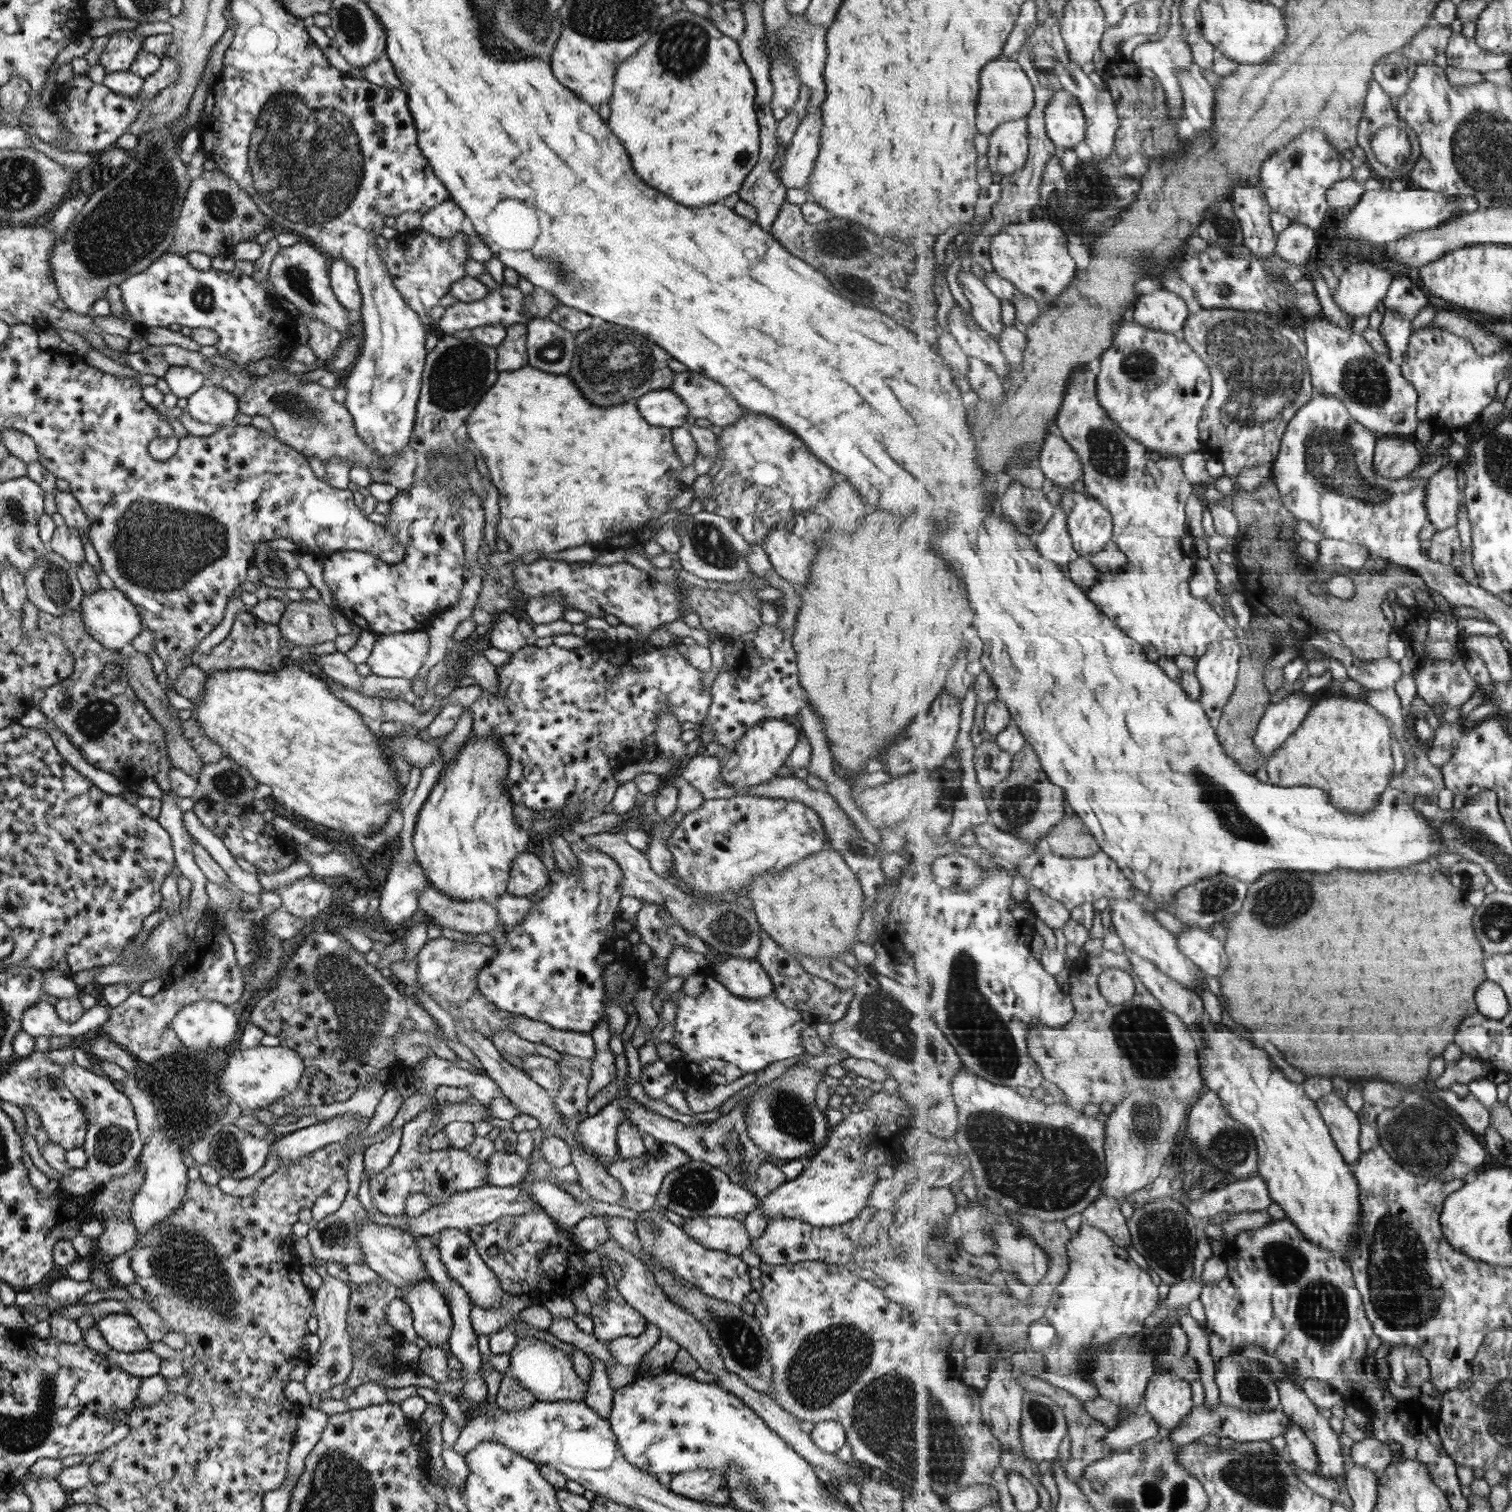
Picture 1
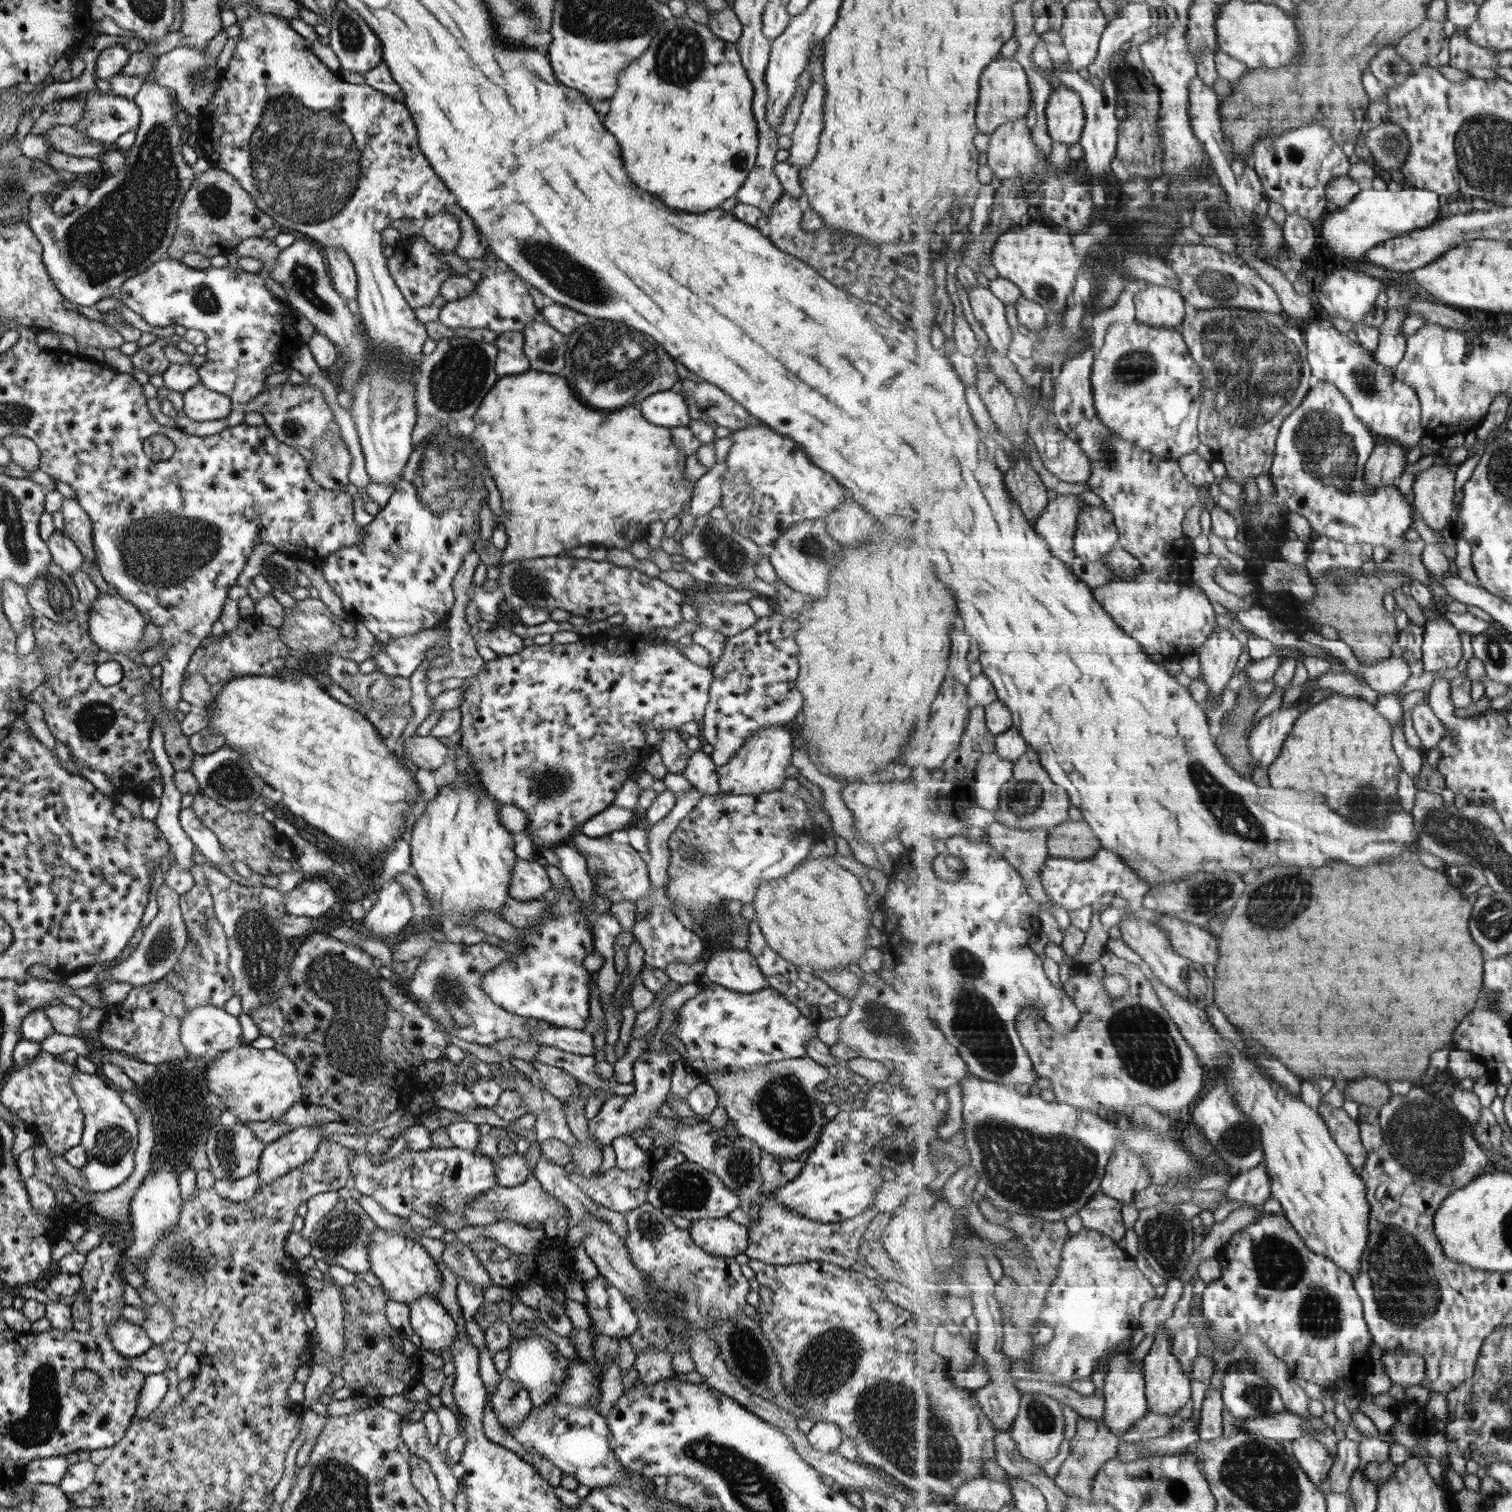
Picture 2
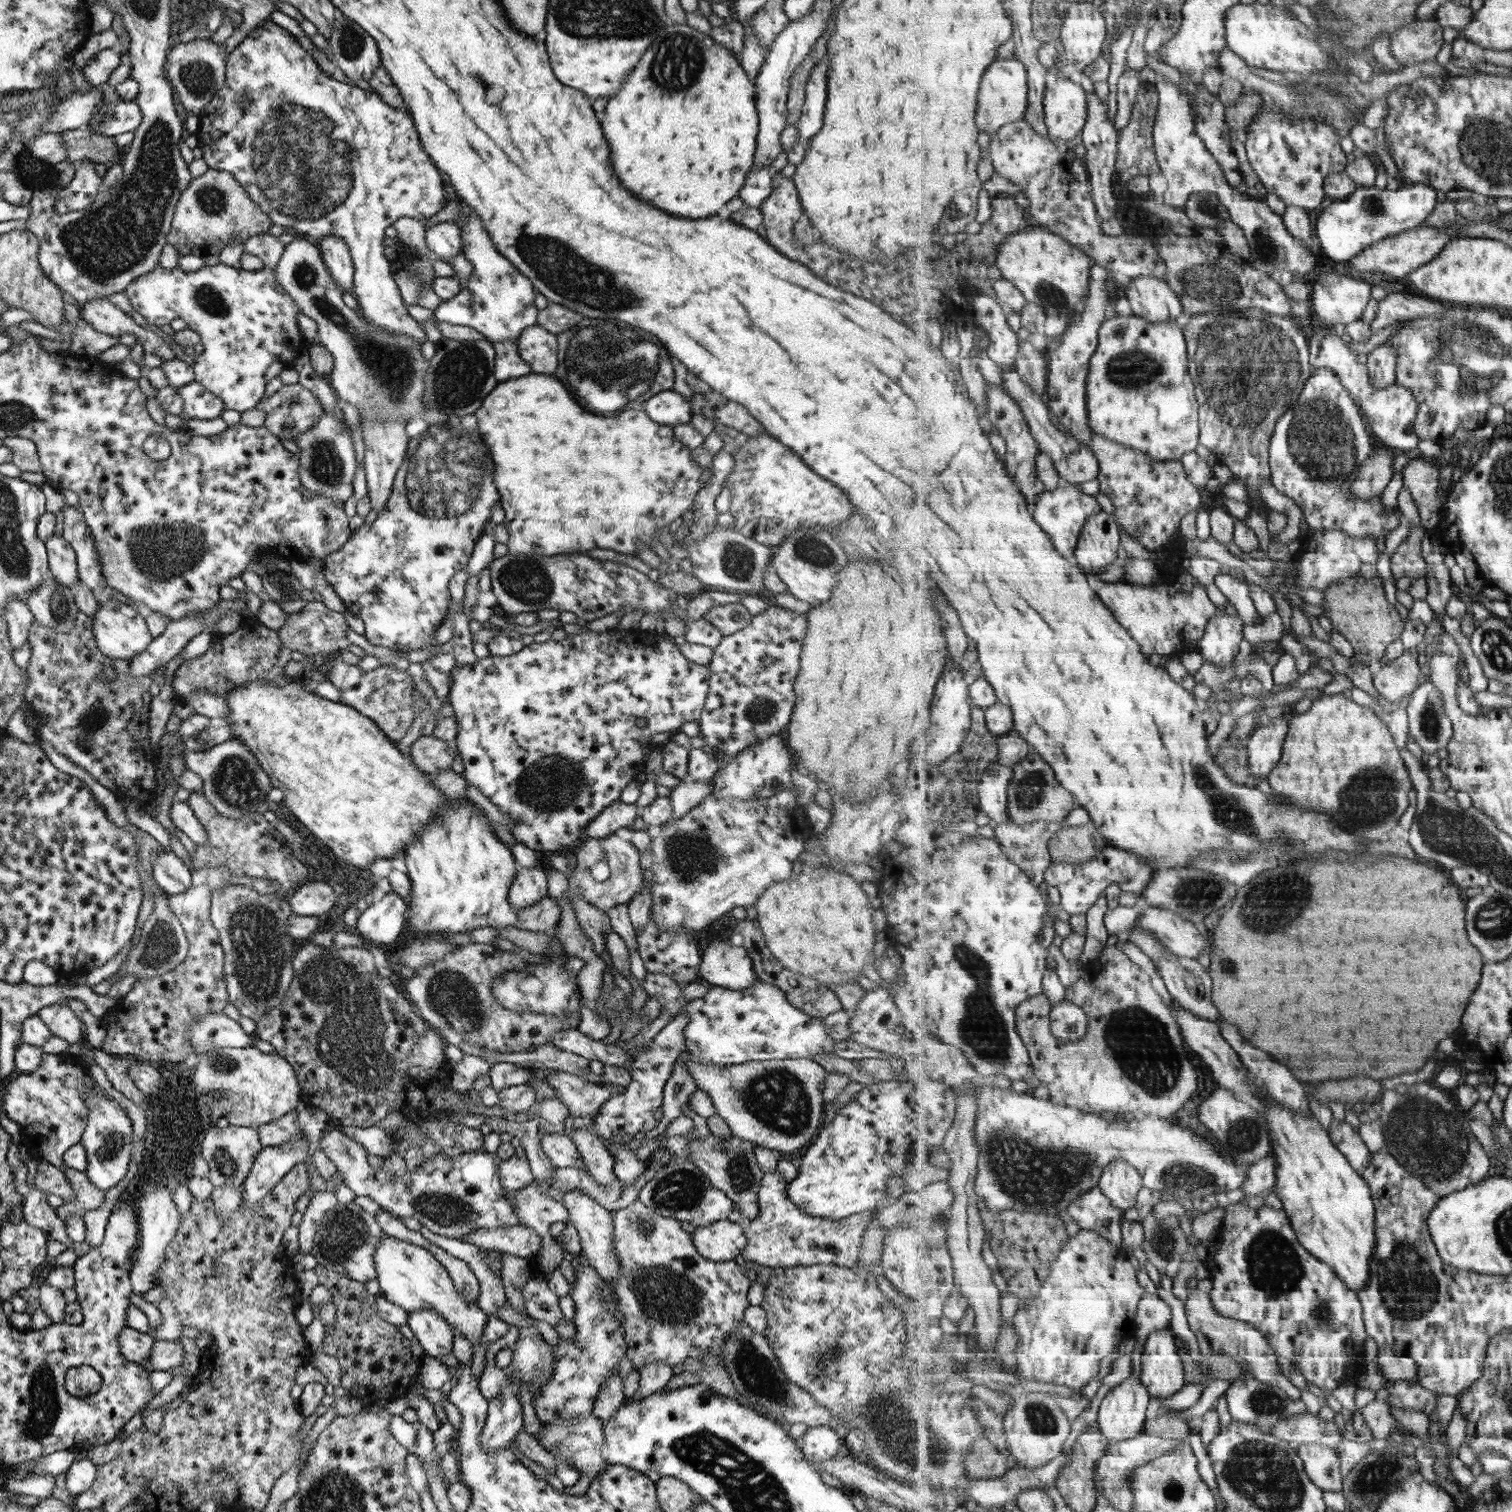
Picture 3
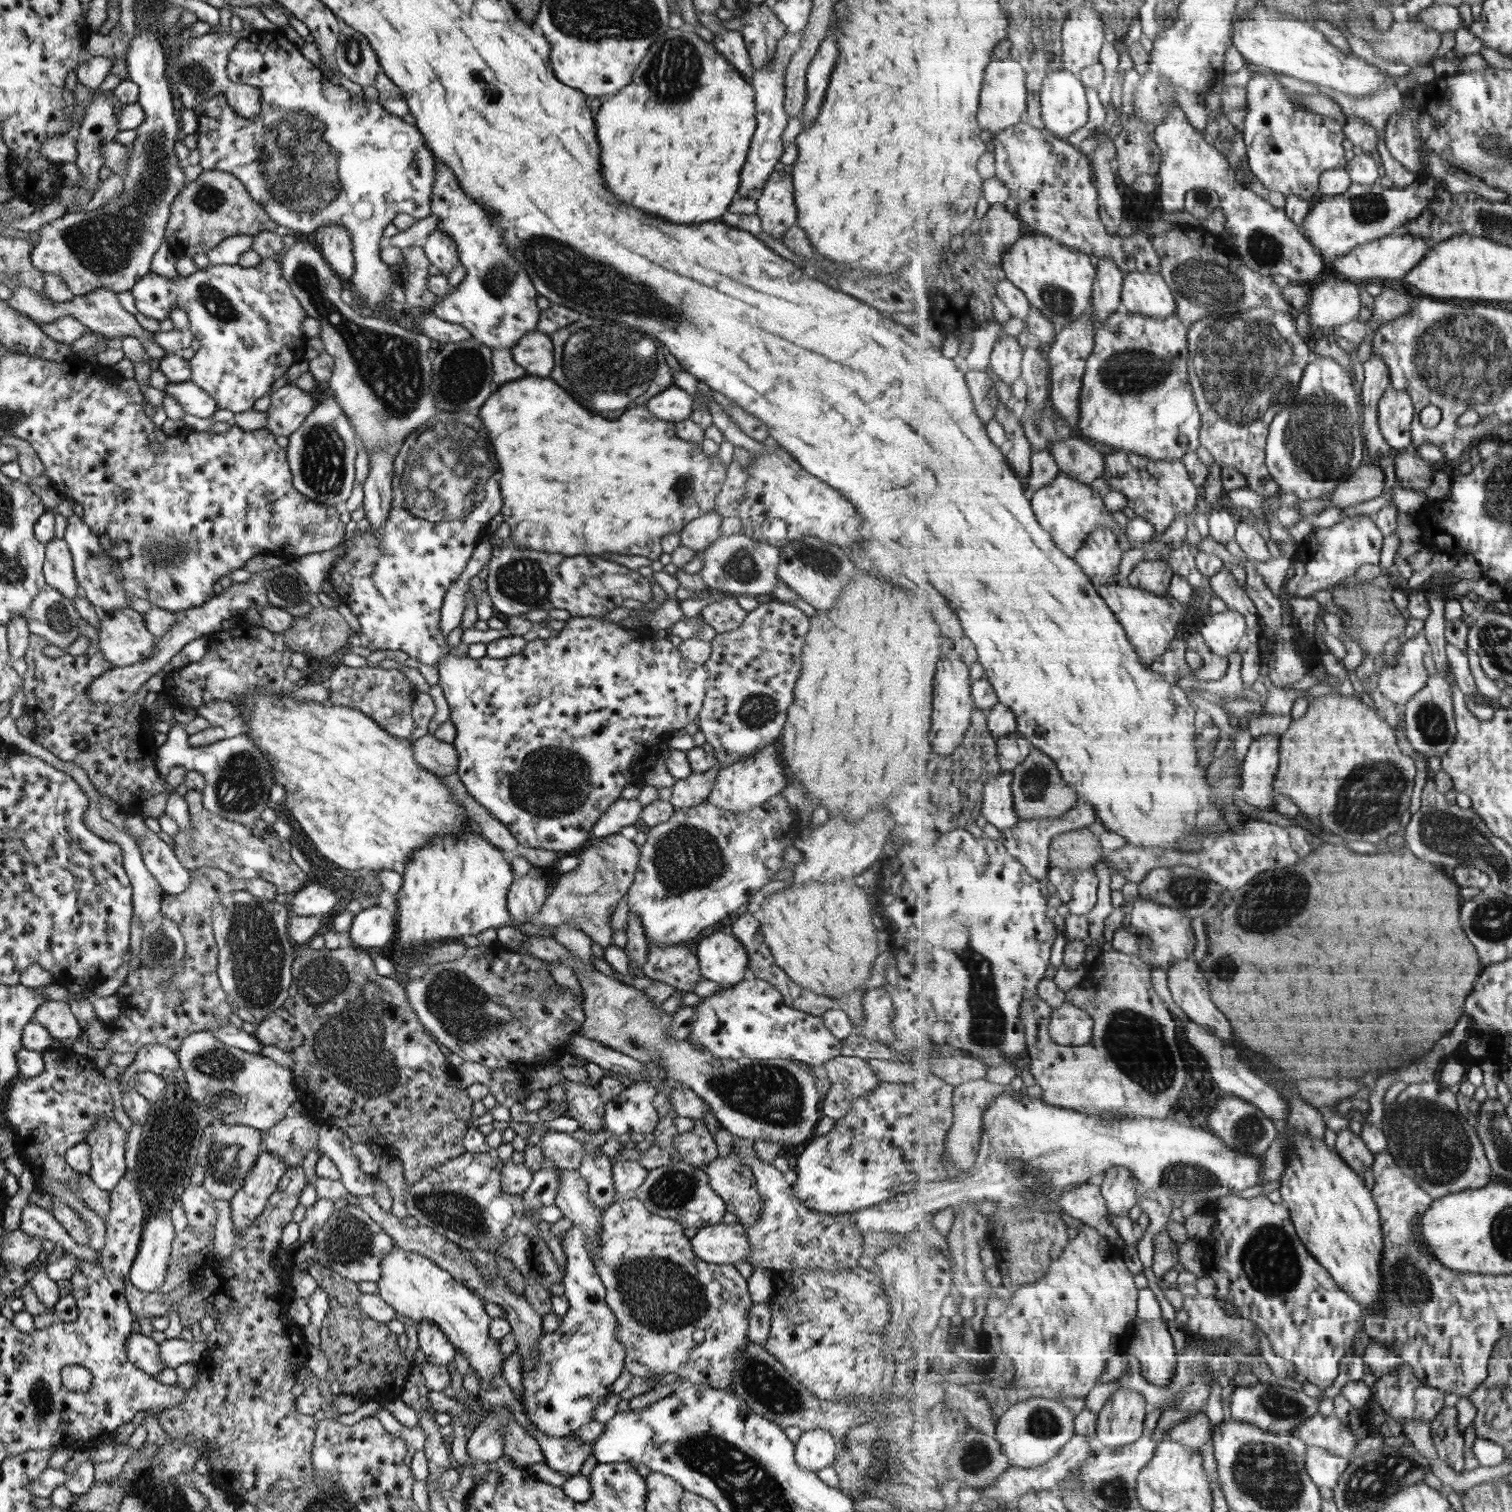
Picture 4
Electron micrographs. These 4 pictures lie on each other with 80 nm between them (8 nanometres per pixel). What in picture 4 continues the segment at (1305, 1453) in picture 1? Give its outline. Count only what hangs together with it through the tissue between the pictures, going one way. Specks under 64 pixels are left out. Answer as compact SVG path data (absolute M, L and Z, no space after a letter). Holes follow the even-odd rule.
M1307 1446L1306 1466L1317 1486L1334 1490L1350 1465L1347 1459L1322 1447Z

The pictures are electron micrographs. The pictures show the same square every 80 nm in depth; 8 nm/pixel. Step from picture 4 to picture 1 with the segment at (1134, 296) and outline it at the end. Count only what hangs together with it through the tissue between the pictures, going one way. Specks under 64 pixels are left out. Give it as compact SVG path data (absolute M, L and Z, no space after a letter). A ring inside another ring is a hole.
M1167 288L1147 292L1136 302L1134 321L1143 326L1175 334L1184 340L1184 326L1188 322L1191 310L1181 295Z

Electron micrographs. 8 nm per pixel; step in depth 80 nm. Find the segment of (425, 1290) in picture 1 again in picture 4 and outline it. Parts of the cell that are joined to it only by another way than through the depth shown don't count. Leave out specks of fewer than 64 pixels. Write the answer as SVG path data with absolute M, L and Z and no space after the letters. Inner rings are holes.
M415 1322L419 1349L428 1362L437 1366L445 1366L453 1361L455 1354L452 1344L445 1335L434 1325L434 1322Z

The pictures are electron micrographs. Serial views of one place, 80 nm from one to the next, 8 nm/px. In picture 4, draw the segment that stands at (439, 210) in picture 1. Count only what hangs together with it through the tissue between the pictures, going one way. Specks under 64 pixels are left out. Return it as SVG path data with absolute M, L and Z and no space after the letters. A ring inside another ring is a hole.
M433 230L421 248L429 265L434 266L445 278L458 265L457 248L453 239L449 239L441 231Z

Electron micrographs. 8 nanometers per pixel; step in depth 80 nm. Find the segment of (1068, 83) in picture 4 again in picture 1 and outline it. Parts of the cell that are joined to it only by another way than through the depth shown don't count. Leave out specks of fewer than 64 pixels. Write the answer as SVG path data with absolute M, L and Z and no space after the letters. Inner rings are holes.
M1065 89L1054 93L1046 108L1046 130L1060 152L1086 140L1088 119L1073 93Z

